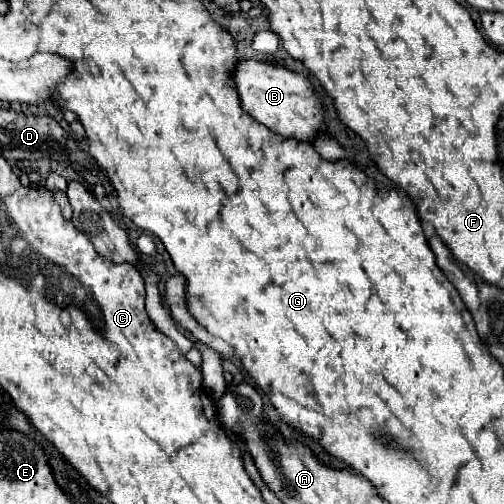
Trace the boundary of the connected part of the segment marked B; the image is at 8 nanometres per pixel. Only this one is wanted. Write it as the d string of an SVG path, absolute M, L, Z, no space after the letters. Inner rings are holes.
M240 58L234 64L232 82L240 96L242 110L248 110L248 114L254 120L268 126L272 132L278 132L280 136L294 138L294 140L312 142L314 134L326 130L322 124L322 104L304 76L290 72L284 66L266 64L254 58L250 60Z

